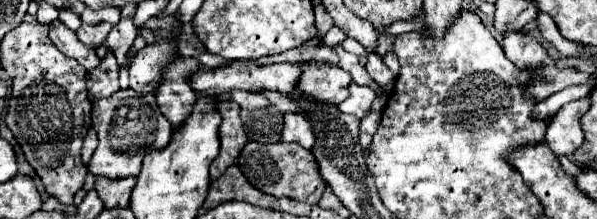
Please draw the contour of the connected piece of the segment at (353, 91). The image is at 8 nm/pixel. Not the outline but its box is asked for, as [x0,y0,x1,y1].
[340,83,376,119]

